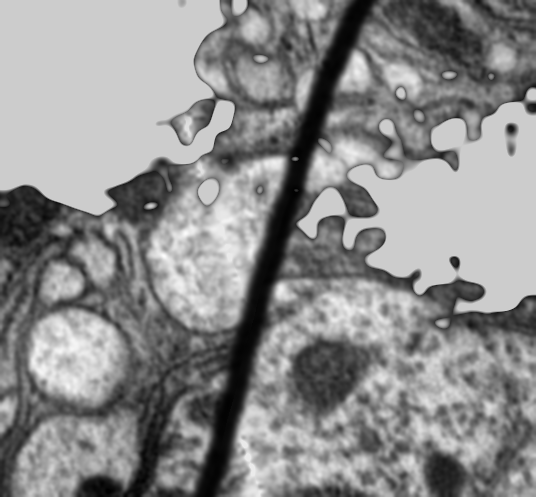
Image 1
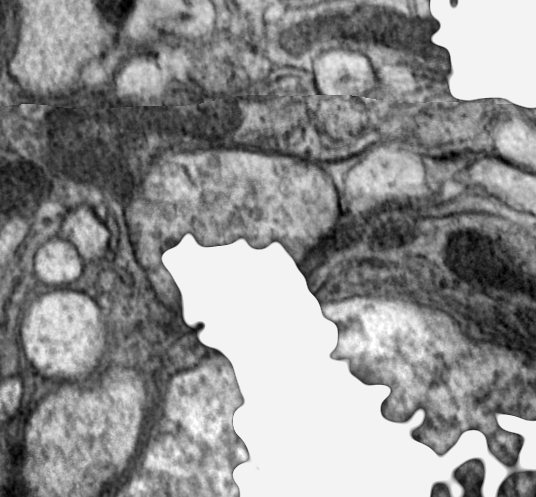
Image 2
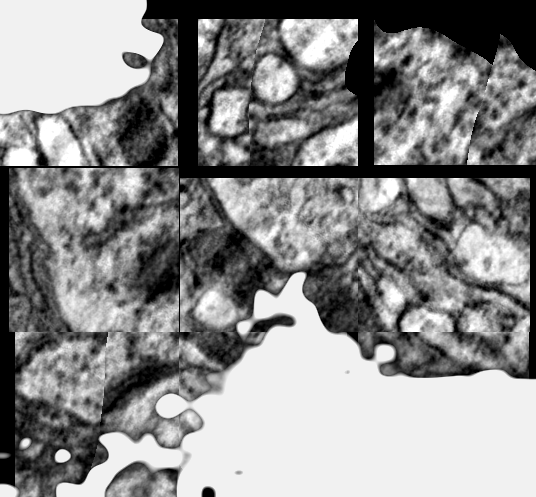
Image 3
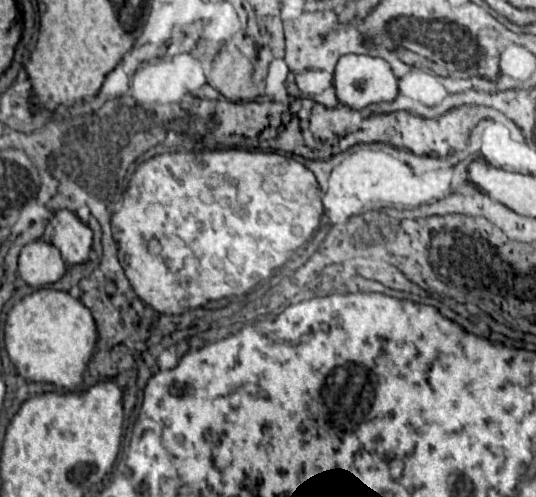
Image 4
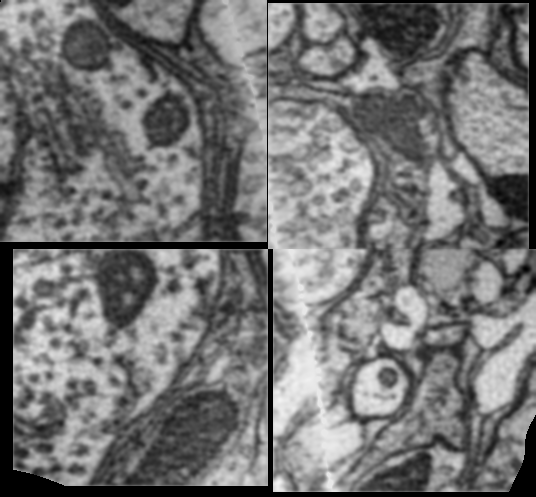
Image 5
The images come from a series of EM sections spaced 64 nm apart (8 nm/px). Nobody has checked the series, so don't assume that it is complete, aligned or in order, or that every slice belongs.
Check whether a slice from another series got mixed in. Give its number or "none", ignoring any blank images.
none

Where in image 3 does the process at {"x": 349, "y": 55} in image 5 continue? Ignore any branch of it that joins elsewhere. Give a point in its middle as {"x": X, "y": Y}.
{"x": 227, "y": 120}

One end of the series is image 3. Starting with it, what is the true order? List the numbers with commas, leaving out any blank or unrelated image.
3, 2, 4, 1, 5

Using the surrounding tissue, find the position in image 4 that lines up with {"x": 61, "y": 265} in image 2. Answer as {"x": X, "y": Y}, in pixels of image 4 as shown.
{"x": 44, "y": 264}

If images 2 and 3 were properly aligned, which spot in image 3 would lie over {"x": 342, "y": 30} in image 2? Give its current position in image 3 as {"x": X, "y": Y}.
{"x": 213, "y": 333}

